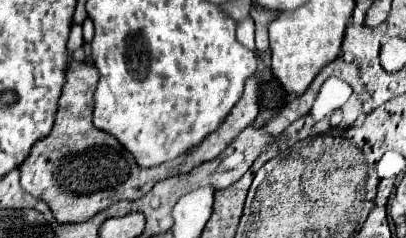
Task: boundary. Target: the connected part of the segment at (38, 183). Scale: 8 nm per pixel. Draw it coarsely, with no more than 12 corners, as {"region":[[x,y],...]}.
{"region":[[91,62],[67,66],[51,136],[19,166],[57,222],[83,222],[215,160],[257,116],[259,76],[225,124],[153,168],[93,126]]}

